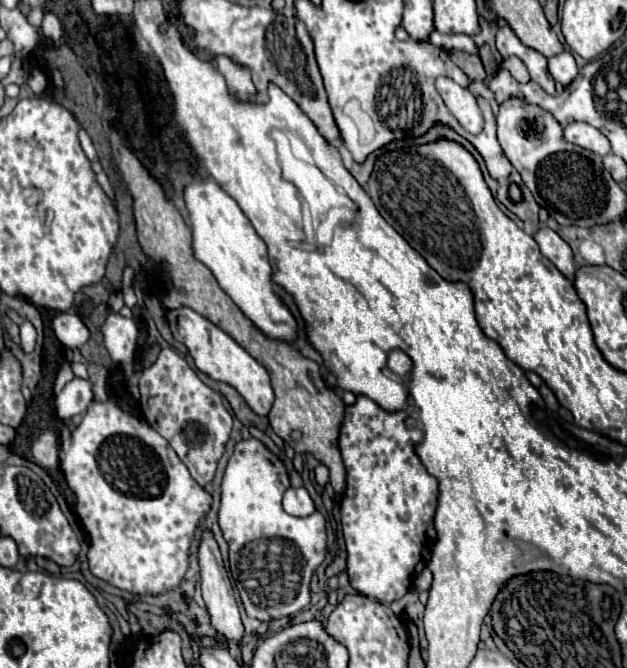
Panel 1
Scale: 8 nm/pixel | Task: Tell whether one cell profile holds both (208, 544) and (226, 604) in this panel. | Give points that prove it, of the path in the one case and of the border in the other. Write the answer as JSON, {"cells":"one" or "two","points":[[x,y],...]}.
{"cells":"one","points":[[205,552],[225,601]]}

